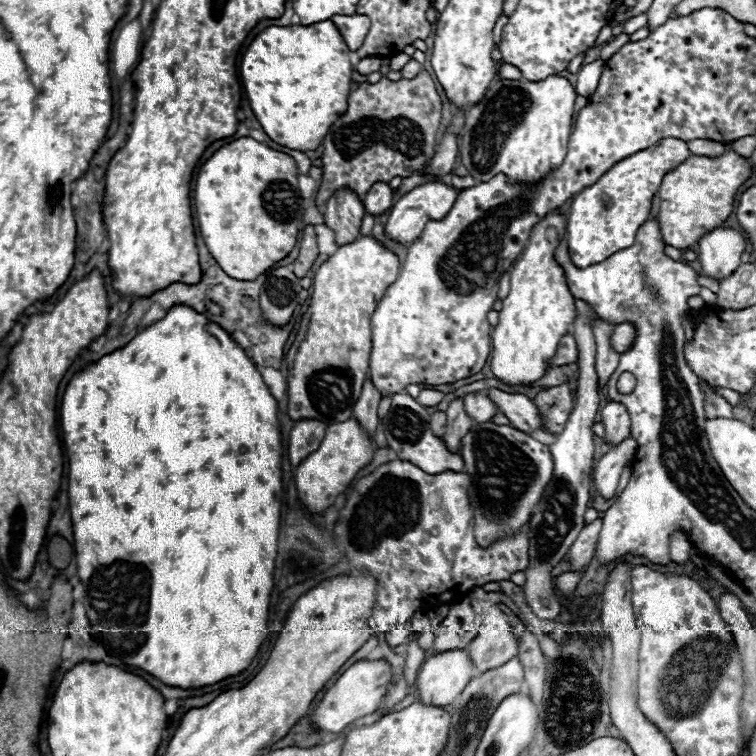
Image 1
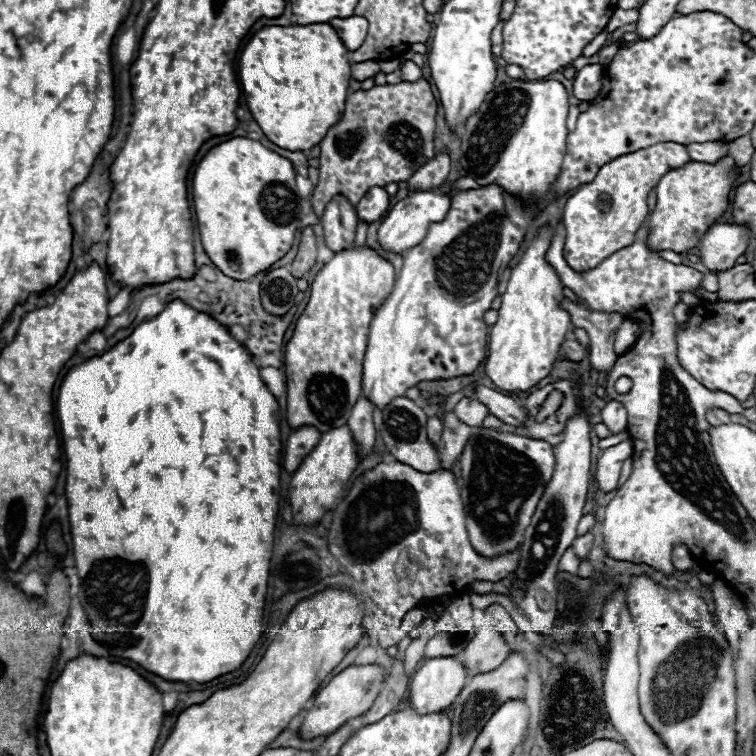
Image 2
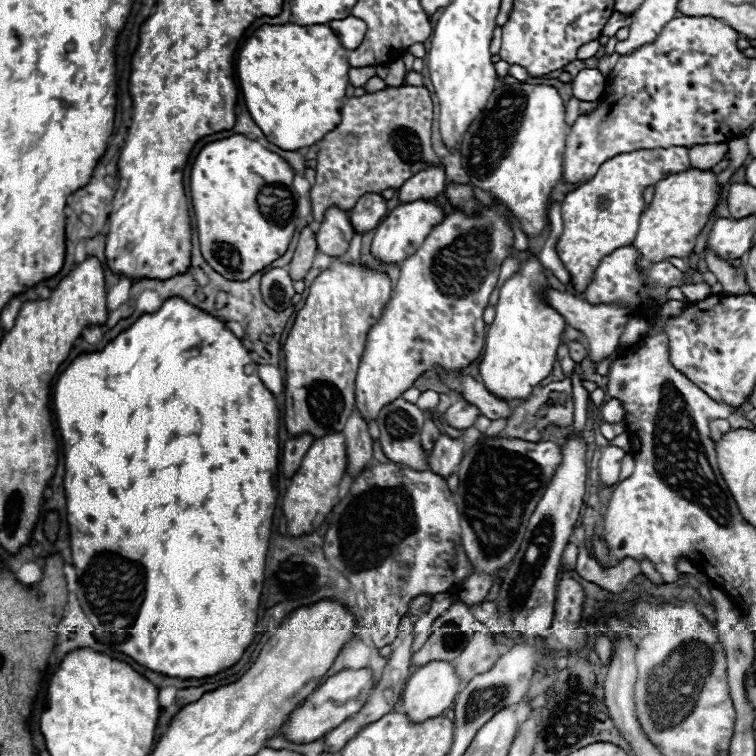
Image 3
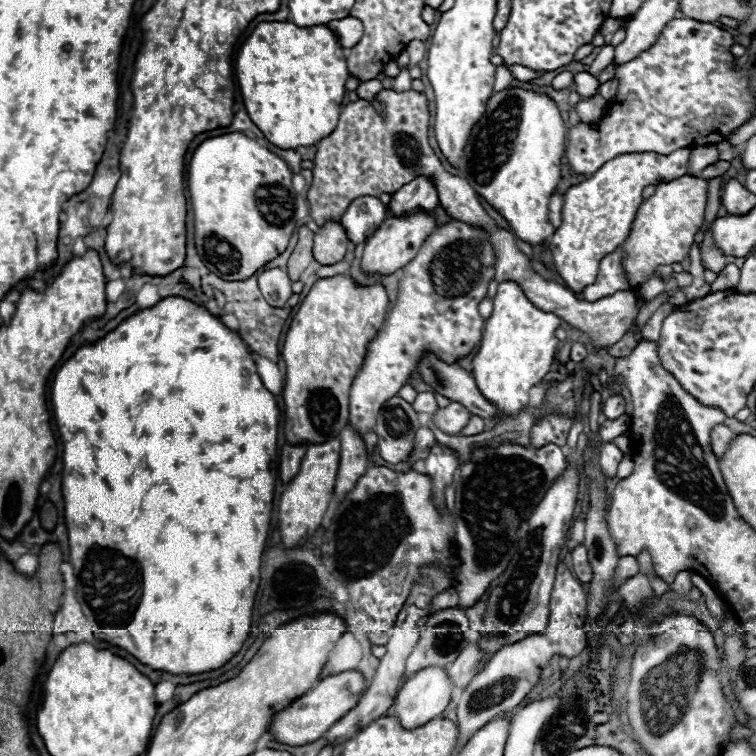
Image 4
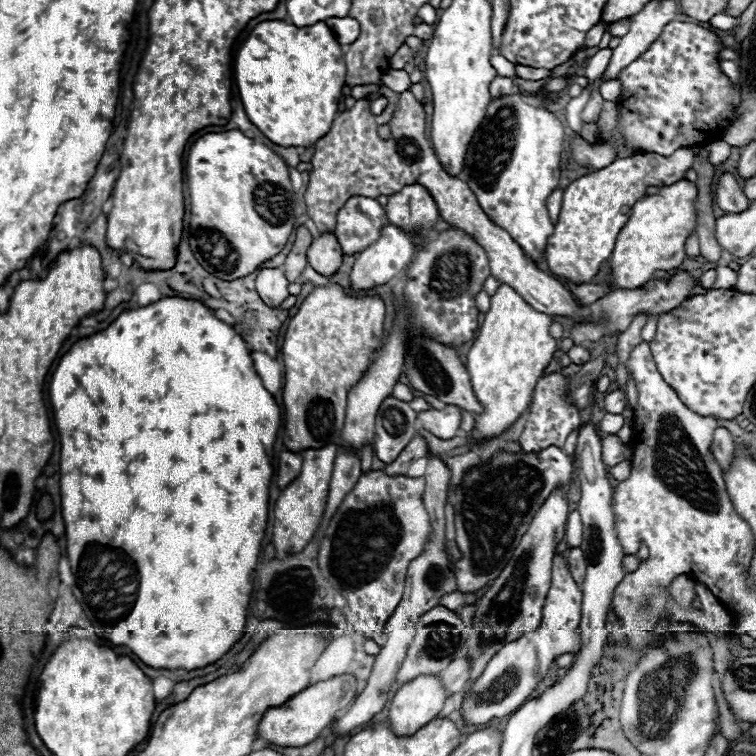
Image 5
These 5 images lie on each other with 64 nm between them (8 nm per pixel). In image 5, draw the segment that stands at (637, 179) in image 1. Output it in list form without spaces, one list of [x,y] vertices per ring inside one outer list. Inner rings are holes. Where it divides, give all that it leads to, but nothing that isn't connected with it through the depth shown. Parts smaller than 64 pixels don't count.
[[[680,148],[672,156],[646,152],[630,158],[618,158],[606,168],[576,178],[564,190],[560,216],[554,226],[554,234],[548,238],[548,270],[572,282],[590,282],[596,276],[600,264],[610,256],[616,236],[628,222],[628,212],[634,202],[644,198],[648,186],[670,186],[682,180],[686,170],[692,168],[692,162],[694,156],[690,148]]]

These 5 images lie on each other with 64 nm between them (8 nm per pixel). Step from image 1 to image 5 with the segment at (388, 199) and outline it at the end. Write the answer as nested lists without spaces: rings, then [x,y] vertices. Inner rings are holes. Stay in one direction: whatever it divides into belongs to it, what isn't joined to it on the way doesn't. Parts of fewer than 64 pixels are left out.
[[[352,196],[336,214],[334,234],[344,256],[360,254],[380,238],[384,208],[364,196]]]

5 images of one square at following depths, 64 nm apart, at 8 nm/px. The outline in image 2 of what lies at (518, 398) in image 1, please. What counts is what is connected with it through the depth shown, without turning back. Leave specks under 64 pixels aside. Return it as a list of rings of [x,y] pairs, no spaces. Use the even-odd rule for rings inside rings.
[[[476,384],[474,398],[478,402],[482,402],[492,416],[496,416],[498,420],[502,420],[506,424],[520,426],[526,420],[526,412],[510,396],[504,396],[500,392],[496,392],[496,390],[490,390],[490,388],[482,386],[482,384]]]

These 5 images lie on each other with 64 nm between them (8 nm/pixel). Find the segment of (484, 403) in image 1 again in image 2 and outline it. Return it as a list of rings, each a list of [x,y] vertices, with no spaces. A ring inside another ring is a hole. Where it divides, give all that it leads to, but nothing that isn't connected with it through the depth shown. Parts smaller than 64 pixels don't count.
[[[462,398],[454,406],[454,416],[468,426],[480,426],[482,420],[488,416],[488,410],[486,410],[484,404],[480,404],[474,398]]]

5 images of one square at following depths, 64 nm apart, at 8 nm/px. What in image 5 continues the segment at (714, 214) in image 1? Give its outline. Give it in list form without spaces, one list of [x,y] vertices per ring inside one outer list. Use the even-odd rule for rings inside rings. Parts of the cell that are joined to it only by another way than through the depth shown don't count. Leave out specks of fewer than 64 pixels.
[[[680,180],[672,186],[662,186],[658,194],[646,196],[632,206],[632,214],[626,226],[620,230],[614,250],[608,258],[610,274],[598,272],[592,284],[610,282],[612,290],[630,290],[632,286],[642,286],[654,272],[664,270],[670,272],[680,268],[682,260],[686,258],[684,242],[688,234],[694,232],[696,214],[694,214],[694,198],[696,198],[696,184]]]

